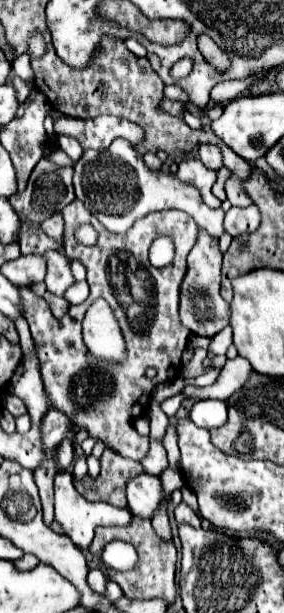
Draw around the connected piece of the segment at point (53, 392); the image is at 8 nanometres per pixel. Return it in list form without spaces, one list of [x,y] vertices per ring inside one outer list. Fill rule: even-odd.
[[[73,200],[69,206],[65,206],[61,214],[65,220],[65,254],[85,266],[91,288],[89,298],[79,306],[71,306],[71,312],[67,312],[67,316],[55,318],[41,296],[37,298],[31,288],[19,288],[21,310],[25,320],[29,322],[37,356],[41,360],[47,404],[49,408],[59,408],[59,412],[63,412],[71,420],[71,430],[57,446],[57,464],[61,470],[69,468],[73,460],[73,440],[79,434],[79,426],[81,430],[87,430],[89,436],[99,436],[103,442],[111,444],[117,454],[141,461],[149,450],[149,438],[139,436],[133,426],[135,418],[143,414],[143,406],[139,404],[139,400],[149,400],[153,386],[181,372],[181,352],[187,348],[191,336],[191,330],[185,328],[179,320],[179,294],[181,278],[187,272],[187,254],[195,246],[199,226],[181,210],[161,210],[139,218],[127,232],[115,234],[107,232],[107,228],[103,228],[79,200]],[[81,224],[91,224],[97,230],[99,240],[95,246],[77,242],[75,230]],[[161,230],[167,230],[167,234],[173,236],[177,252],[173,264],[167,268],[155,268],[149,264],[147,258],[149,242]],[[99,296],[109,302],[127,344],[127,356],[119,362],[93,356],[83,342],[81,324],[85,312]],[[147,368],[157,370],[157,376],[153,380],[145,376]]]

